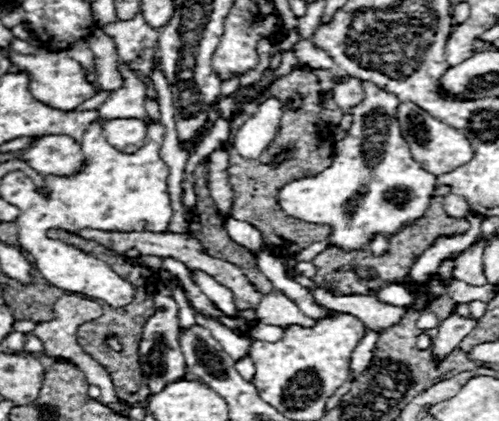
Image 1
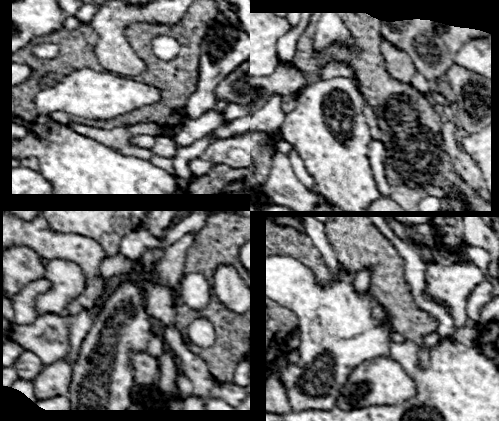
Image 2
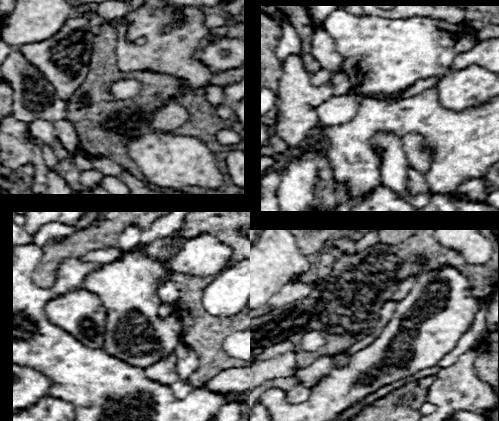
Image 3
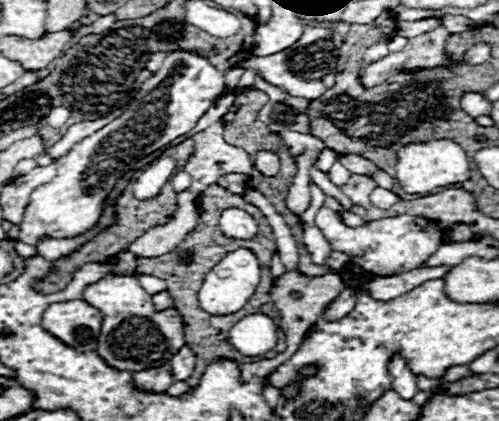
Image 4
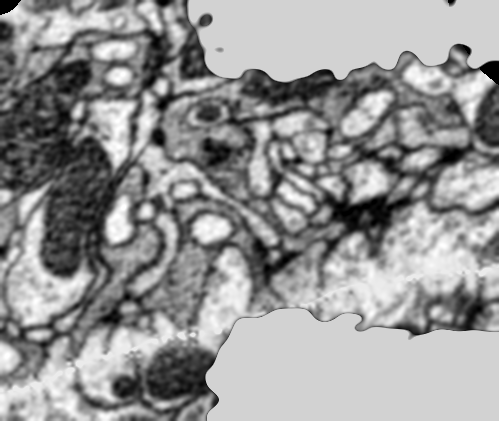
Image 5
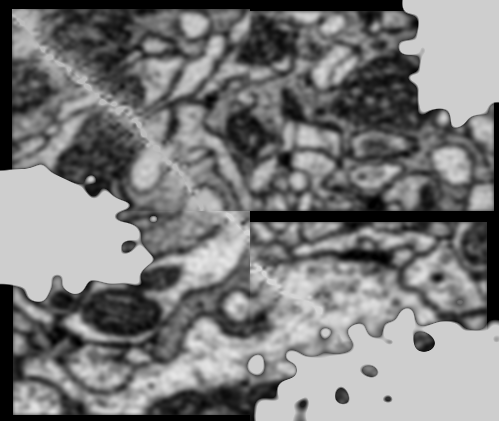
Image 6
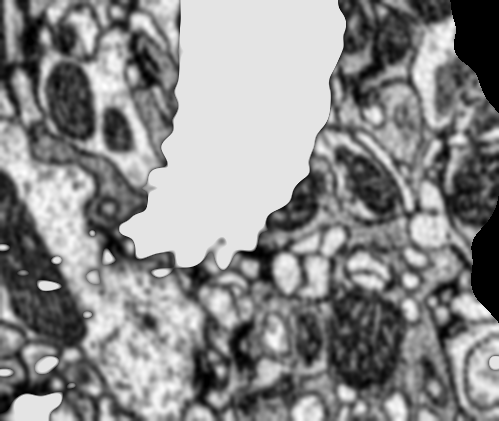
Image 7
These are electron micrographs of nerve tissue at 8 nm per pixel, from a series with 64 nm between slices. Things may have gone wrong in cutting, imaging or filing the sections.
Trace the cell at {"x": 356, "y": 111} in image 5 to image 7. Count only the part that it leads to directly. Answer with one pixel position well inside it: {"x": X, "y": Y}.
{"x": 276, "y": 335}

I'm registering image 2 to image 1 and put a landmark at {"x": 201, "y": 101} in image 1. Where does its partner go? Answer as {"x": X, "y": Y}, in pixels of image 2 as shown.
{"x": 138, "y": 306}

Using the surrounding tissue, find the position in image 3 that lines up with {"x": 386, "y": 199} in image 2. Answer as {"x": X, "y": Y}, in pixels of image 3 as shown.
{"x": 357, "y": 351}

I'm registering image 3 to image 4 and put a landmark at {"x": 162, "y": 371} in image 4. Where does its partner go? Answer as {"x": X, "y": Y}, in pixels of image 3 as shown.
{"x": 164, "y": 372}

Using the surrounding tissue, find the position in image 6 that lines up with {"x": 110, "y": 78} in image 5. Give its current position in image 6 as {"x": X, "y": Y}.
{"x": 186, "y": 21}

